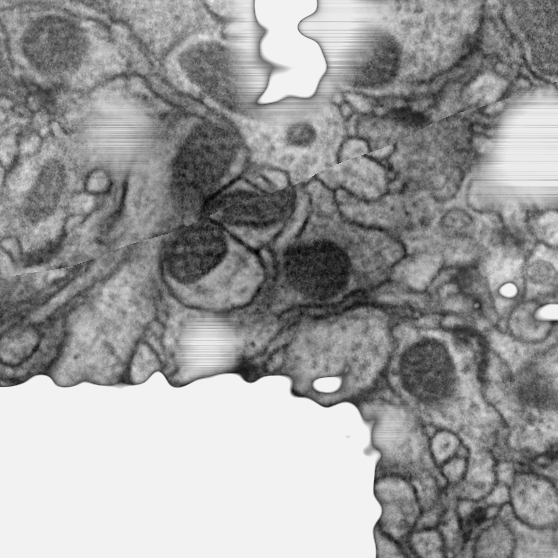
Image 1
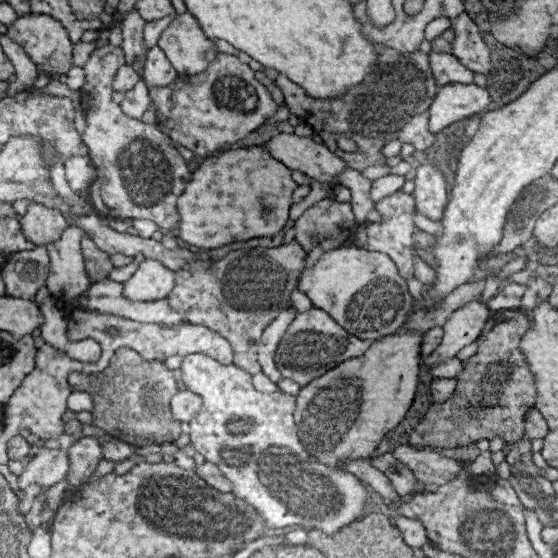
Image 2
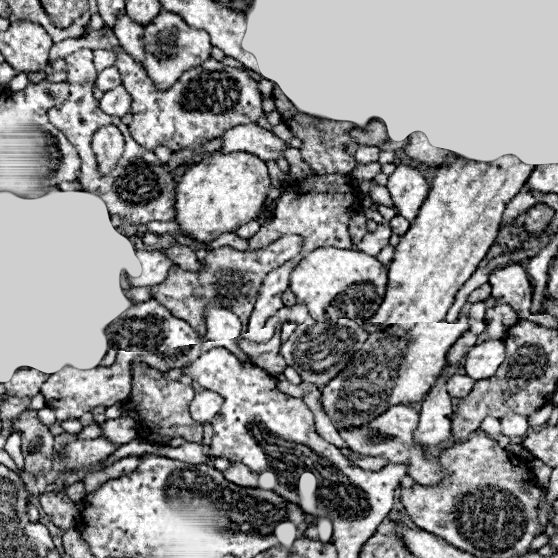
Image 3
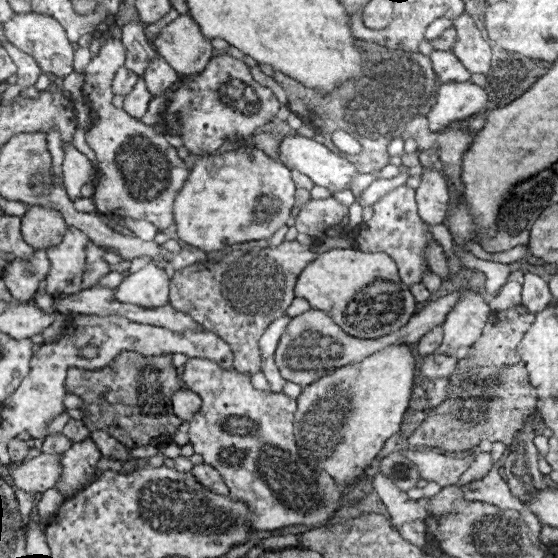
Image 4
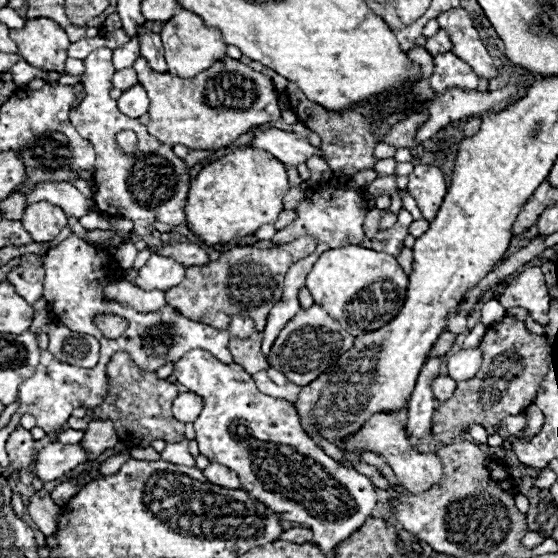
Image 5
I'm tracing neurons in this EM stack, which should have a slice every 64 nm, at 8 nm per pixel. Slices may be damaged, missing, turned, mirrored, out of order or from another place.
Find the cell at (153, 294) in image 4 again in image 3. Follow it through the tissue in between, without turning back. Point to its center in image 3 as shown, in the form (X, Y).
(150, 268)

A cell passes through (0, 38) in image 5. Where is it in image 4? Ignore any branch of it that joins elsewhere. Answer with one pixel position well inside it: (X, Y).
(28, 72)

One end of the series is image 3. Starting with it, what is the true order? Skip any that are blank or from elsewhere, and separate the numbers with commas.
3, 5, 1, 2, 4

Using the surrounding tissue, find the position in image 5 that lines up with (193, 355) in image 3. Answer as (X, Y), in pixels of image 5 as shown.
(176, 356)

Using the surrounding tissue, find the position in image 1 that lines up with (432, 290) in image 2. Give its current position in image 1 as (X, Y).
(138, 270)

